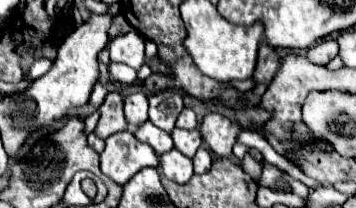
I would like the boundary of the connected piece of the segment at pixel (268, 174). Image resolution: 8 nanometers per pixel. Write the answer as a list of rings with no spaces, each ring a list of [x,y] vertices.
[[[265,165],[263,167],[263,175],[261,175],[263,177],[261,185],[269,187],[269,189],[275,189],[275,181],[279,179],[279,175],[281,175],[281,171],[275,165]]]

